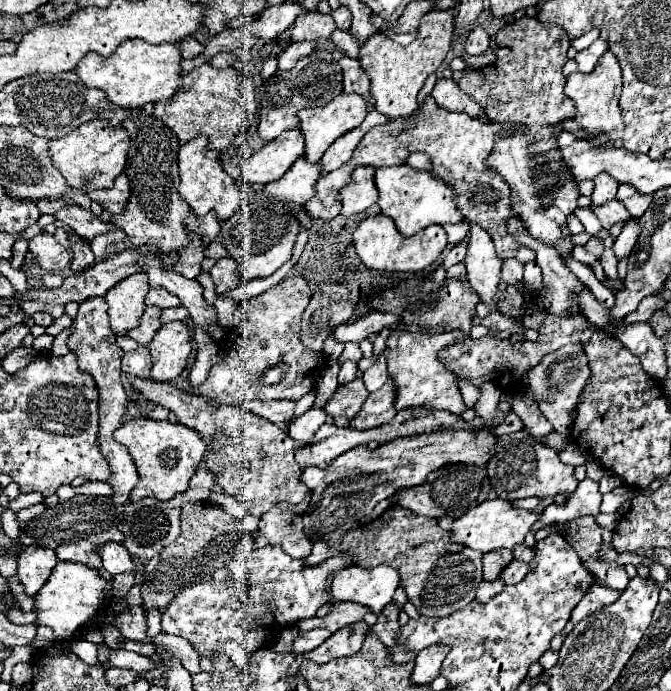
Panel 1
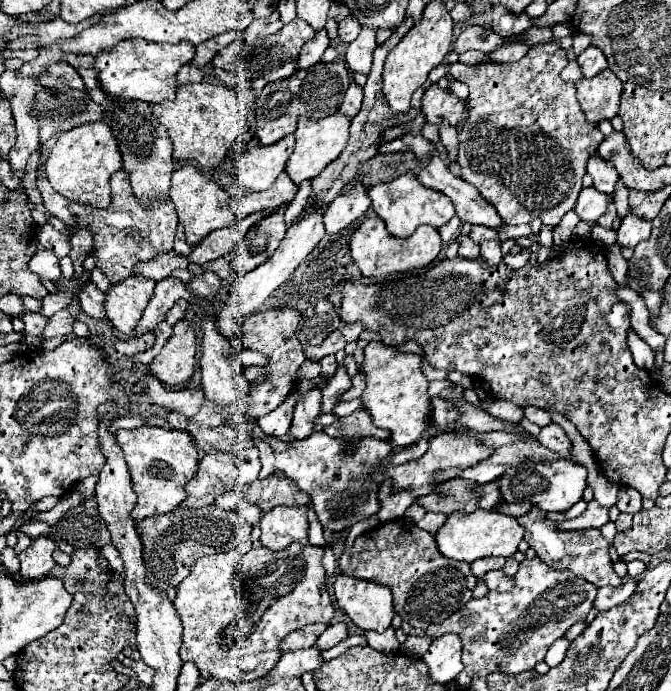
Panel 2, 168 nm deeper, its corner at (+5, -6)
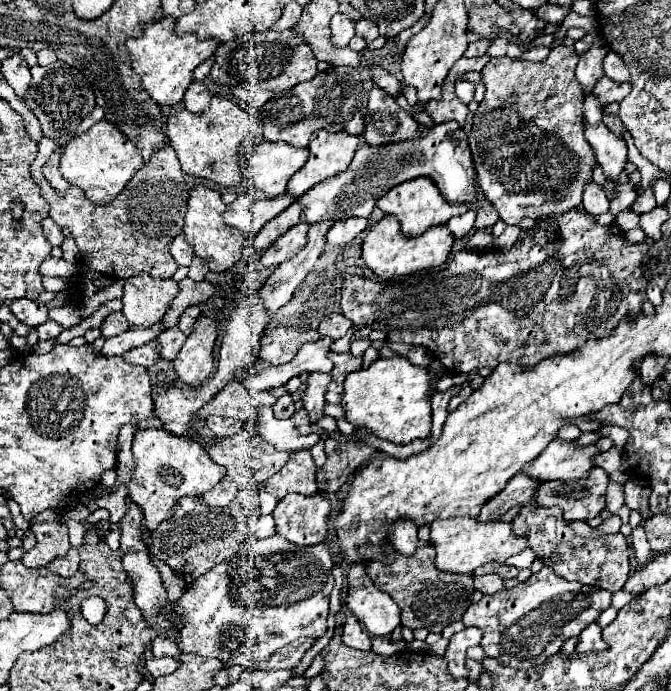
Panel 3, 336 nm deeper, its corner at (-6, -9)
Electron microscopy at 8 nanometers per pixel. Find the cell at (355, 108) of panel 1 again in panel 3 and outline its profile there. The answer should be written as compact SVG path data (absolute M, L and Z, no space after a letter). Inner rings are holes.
M325 129L315 131L309 143L309 161L291 177L287 191L295 199L305 195L317 183L335 177L345 171L357 151L359 137L353 137L345 131L329 133Z

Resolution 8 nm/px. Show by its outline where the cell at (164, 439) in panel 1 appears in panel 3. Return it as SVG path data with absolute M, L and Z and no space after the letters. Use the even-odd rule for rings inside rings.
M139 429L133 437L133 457L135 471L127 489L131 501L141 507L149 531L155 531L161 521L169 519L181 497L199 497L217 485L225 475L223 467L207 455L203 445L189 437L169 435L163 429Z

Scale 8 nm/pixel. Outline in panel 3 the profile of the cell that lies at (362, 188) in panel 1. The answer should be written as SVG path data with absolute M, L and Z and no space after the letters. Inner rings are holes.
M349 217L349 219L335 221L331 225L331 229L327 231L327 243L329 245L347 245L349 241L353 241L365 229L367 229L367 219Z

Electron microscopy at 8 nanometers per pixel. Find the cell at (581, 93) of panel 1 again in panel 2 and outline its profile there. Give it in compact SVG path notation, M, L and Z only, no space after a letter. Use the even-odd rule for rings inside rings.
M608 68L598 72L594 78L582 78L576 82L576 96L586 120L598 124L618 116L622 84Z

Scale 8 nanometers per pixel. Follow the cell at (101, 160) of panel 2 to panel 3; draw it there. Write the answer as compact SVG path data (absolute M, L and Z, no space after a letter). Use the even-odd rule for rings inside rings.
M99 121L89 131L73 137L67 143L59 169L71 185L77 185L85 191L89 201L95 205L105 205L123 191L135 171L139 171L143 165L143 155L137 151L135 143L131 143L131 139L127 139L113 123Z

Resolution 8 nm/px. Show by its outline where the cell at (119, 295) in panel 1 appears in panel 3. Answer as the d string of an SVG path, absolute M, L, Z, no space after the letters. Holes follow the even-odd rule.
M139 273L127 279L123 293L123 315L133 327L151 327L159 323L179 293L179 283L173 279L153 279Z

